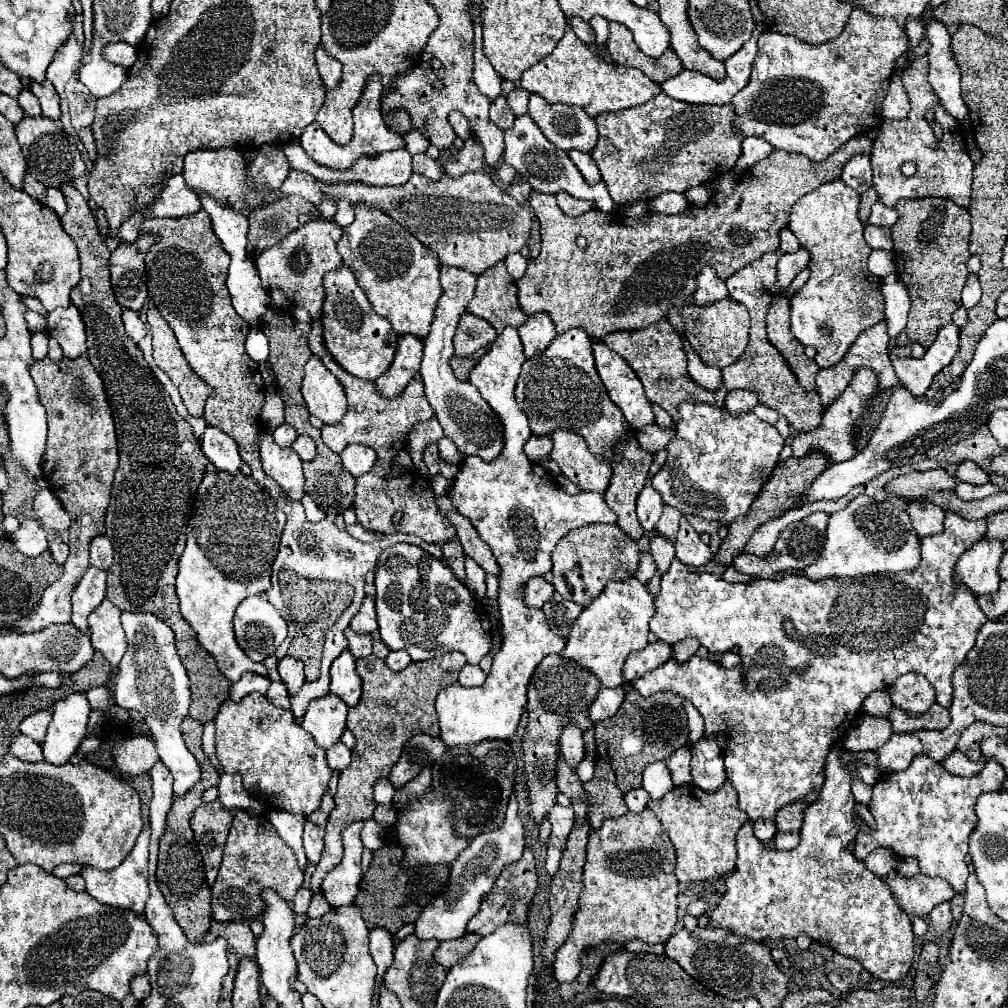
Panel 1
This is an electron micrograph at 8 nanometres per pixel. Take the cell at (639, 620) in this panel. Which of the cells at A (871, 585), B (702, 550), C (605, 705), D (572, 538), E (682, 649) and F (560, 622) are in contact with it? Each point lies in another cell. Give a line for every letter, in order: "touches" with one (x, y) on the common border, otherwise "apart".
A: touches (652, 615)
B: apart
C: touches (612, 687)
D: touches (606, 585)
E: apart
F: touches (574, 623)

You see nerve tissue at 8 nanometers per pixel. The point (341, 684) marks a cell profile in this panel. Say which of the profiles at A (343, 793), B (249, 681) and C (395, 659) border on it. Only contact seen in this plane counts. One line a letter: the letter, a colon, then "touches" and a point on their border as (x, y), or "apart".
A: touches (357, 675)
B: apart
C: apart

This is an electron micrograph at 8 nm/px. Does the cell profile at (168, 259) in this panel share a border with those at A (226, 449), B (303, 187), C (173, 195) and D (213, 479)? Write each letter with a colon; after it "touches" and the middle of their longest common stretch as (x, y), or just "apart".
A: touches (231, 439)
B: apart
C: touches (175, 217)
D: touches (261, 486)

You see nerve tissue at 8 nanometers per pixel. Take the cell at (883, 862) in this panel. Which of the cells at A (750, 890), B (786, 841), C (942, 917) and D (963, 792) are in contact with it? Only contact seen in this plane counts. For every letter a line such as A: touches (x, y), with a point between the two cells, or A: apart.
A: touches (871, 871)
B: apart
C: apart
D: touches (884, 846)

